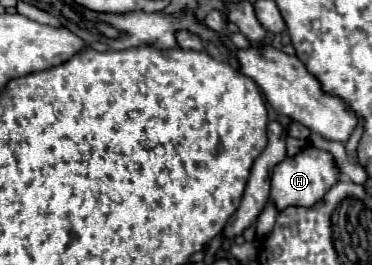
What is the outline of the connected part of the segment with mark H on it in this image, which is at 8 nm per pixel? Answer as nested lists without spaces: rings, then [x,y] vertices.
[[[306,147],[298,155],[286,157],[274,167],[274,173],[270,177],[270,199],[276,203],[278,209],[284,209],[288,205],[310,207],[324,197],[324,193],[338,181],[338,177],[340,177],[340,171],[334,165],[334,159],[328,151]]]

